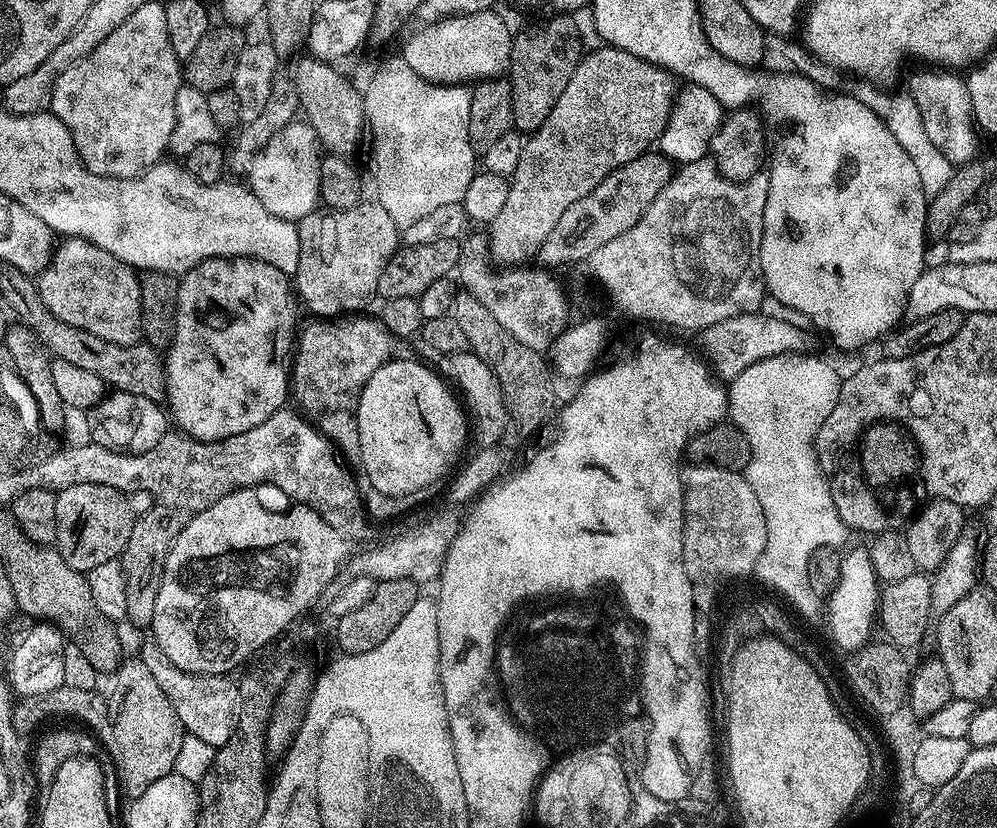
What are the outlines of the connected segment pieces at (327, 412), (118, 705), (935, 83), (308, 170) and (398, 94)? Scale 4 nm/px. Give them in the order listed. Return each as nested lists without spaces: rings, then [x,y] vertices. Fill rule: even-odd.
[[[341,314],[335,318],[316,318],[313,324],[303,325],[294,344],[294,359],[290,364],[290,392],[297,400],[299,411],[325,436],[333,441],[351,441],[356,435],[356,418],[349,410],[355,410],[366,382],[381,366],[390,360],[407,360],[409,341],[390,334],[384,323],[375,315]]]
[[[139,662],[121,663],[111,673],[112,693],[106,696],[106,727],[103,729],[102,744],[112,755],[120,788],[128,798],[141,796],[158,778],[173,775],[176,759],[184,748],[186,733],[170,706],[170,698],[162,694],[162,689],[154,679],[154,674]]]
[[[928,70],[928,73],[913,80],[910,95],[916,104],[917,112],[922,114],[926,138],[930,138],[934,146],[938,146],[938,150],[951,164],[968,166],[977,159],[978,125],[972,119],[972,103],[968,85],[961,77],[959,80],[956,76],[959,75],[951,74],[946,70]]]
[[[293,122],[283,128],[267,146],[259,152],[252,160],[252,164],[246,169],[247,187],[266,206],[270,214],[274,214],[283,220],[298,222],[303,216],[309,216],[311,212],[317,211],[320,204],[320,162],[322,159],[322,149],[317,140],[314,130],[307,122]]]
[[[395,54],[377,70],[372,76],[372,81],[368,84],[368,89],[363,89],[364,97],[364,119],[366,121],[367,131],[372,136],[372,176],[376,179],[375,199],[394,218],[397,228],[403,230],[410,226],[410,222],[418,222],[418,218],[430,214],[438,206],[450,206],[451,204],[460,204],[466,194],[467,187],[478,173],[478,152],[472,147],[468,131],[470,130],[470,98],[471,91],[467,87],[459,84],[432,84],[430,81],[422,79],[414,72],[404,61],[400,54]]]

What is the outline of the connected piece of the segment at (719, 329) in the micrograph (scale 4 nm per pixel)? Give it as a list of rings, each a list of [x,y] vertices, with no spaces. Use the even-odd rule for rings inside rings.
[[[747,312],[734,318],[726,318],[726,322],[714,322],[714,326],[703,329],[702,337],[704,336],[704,352],[712,359],[711,371],[721,381],[731,382],[738,374],[742,374],[742,370],[754,366],[754,362],[762,362],[775,356],[807,353],[808,334],[805,329],[790,326],[790,322]]]

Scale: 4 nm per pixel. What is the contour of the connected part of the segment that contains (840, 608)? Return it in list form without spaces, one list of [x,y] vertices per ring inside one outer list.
[[[861,546],[853,552],[848,552],[840,560],[840,581],[836,589],[826,600],[826,620],[828,628],[832,631],[832,640],[840,648],[845,648],[851,654],[863,644],[869,643],[872,624],[878,620],[878,605],[882,591],[881,581],[876,579],[874,566],[870,562],[867,547]]]

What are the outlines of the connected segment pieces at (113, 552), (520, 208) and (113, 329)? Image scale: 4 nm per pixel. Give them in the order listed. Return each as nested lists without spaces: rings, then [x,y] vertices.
[[[74,485],[56,492],[57,552],[74,570],[87,574],[94,566],[119,558],[130,538],[128,515],[134,511],[129,497],[104,485]]]
[[[599,47],[594,49],[589,56],[587,53],[587,55],[578,60],[576,69],[570,74],[570,80],[566,83],[565,92],[554,102],[553,109],[550,110],[545,122],[542,123],[542,126],[536,132],[531,133],[525,139],[522,158],[518,161],[518,170],[514,170],[514,174],[510,178],[509,194],[506,202],[503,204],[502,210],[499,211],[498,216],[490,223],[490,229],[492,229],[490,256],[497,265],[520,266],[525,262],[531,261],[528,259],[531,256],[533,259],[539,253],[542,242],[546,242],[550,230],[554,230],[554,225],[558,222],[558,218],[562,218],[562,214],[566,214],[566,210],[570,206],[574,206],[574,202],[578,202],[578,198],[586,198],[586,194],[590,194],[590,190],[594,190],[594,186],[598,186],[598,182],[605,180],[610,173],[621,168],[626,162],[634,162],[634,158],[644,155],[659,141],[662,130],[672,113],[672,101],[675,99],[678,90],[678,84],[675,84],[677,81],[674,79],[673,74],[665,70],[665,68],[659,68],[657,64],[651,64],[634,54],[630,54],[624,48]]]
[[[68,238],[63,243],[53,251],[52,261],[38,276],[40,297],[54,318],[62,318],[62,322],[78,330],[90,330],[90,334],[98,334],[98,338],[118,346],[141,343],[144,331],[137,269],[88,240]]]

